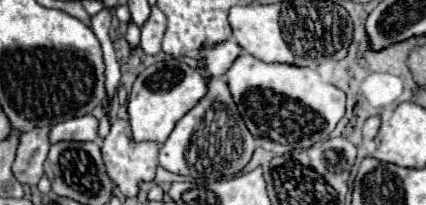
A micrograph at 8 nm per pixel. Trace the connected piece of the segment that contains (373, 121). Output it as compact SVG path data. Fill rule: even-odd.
M374 115L374 117L366 119L364 129L362 129L364 137L366 137L366 139L374 139L374 137L376 137L376 133L378 133L378 127L380 127L380 117L378 117L378 115Z

